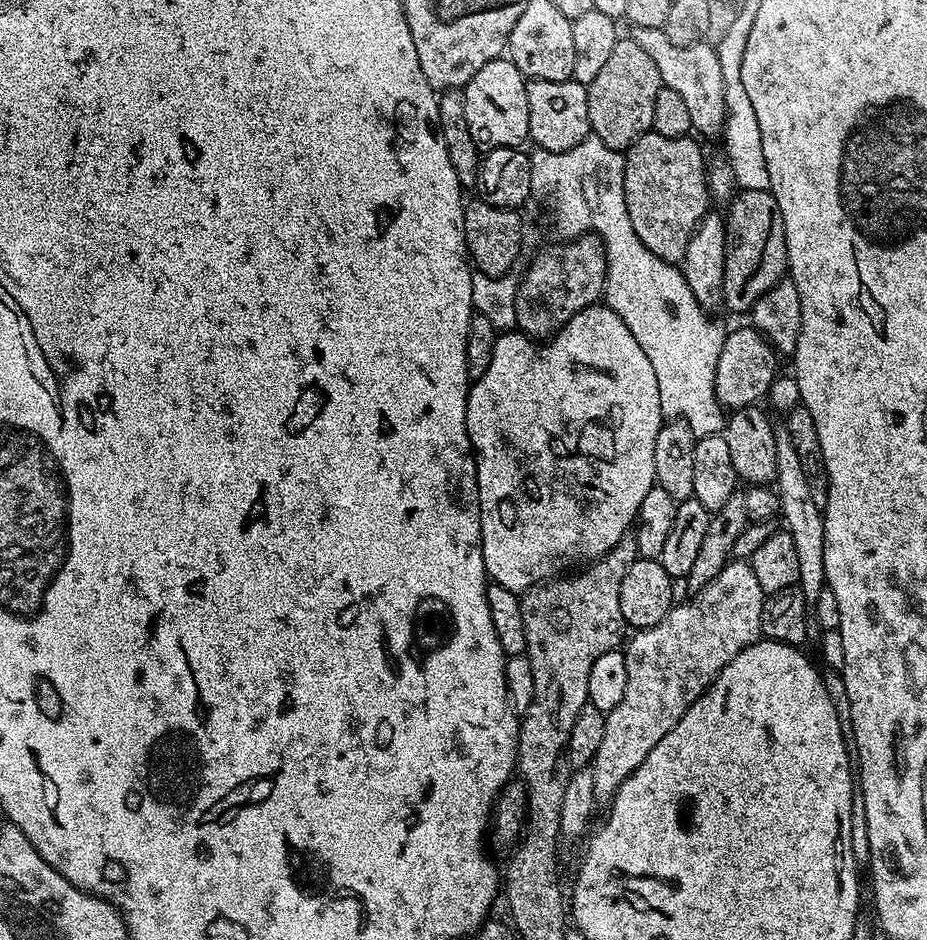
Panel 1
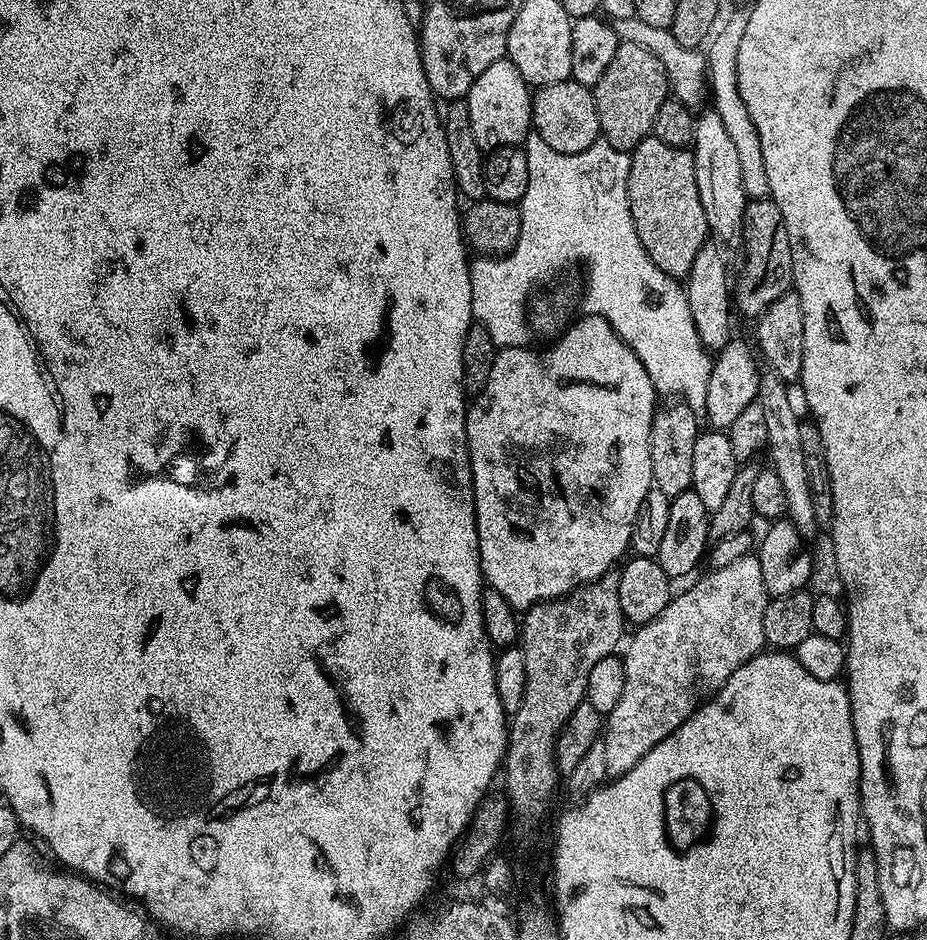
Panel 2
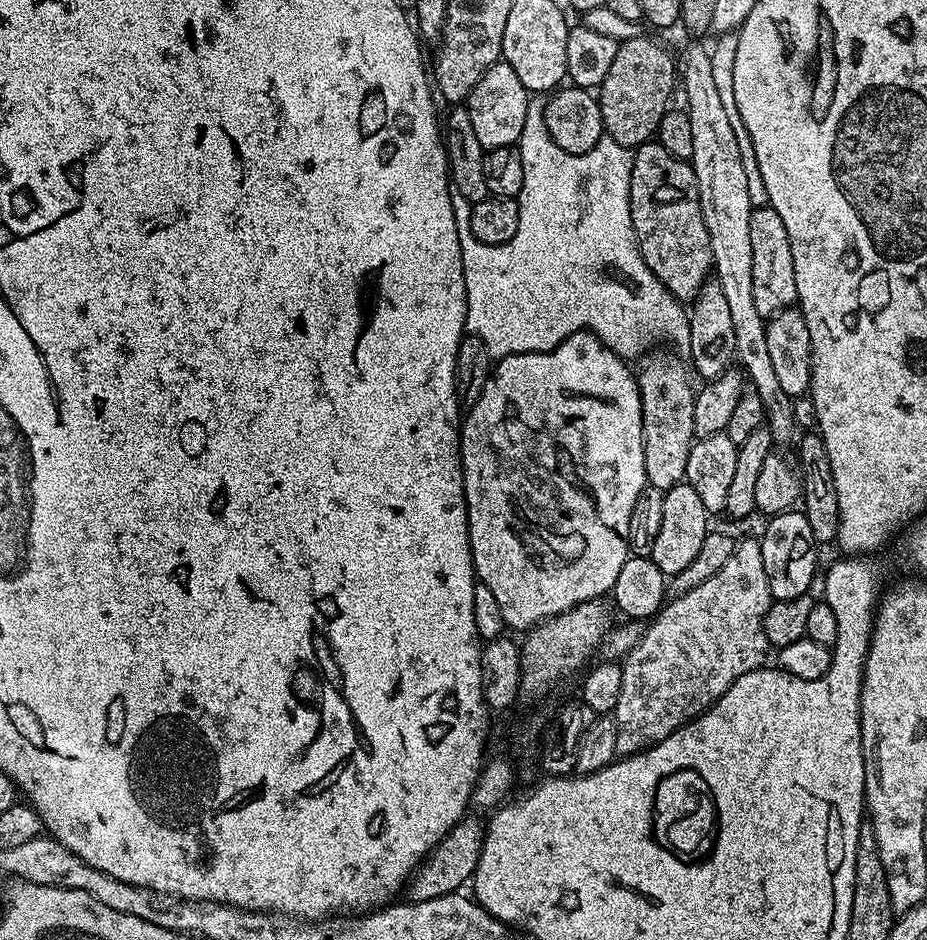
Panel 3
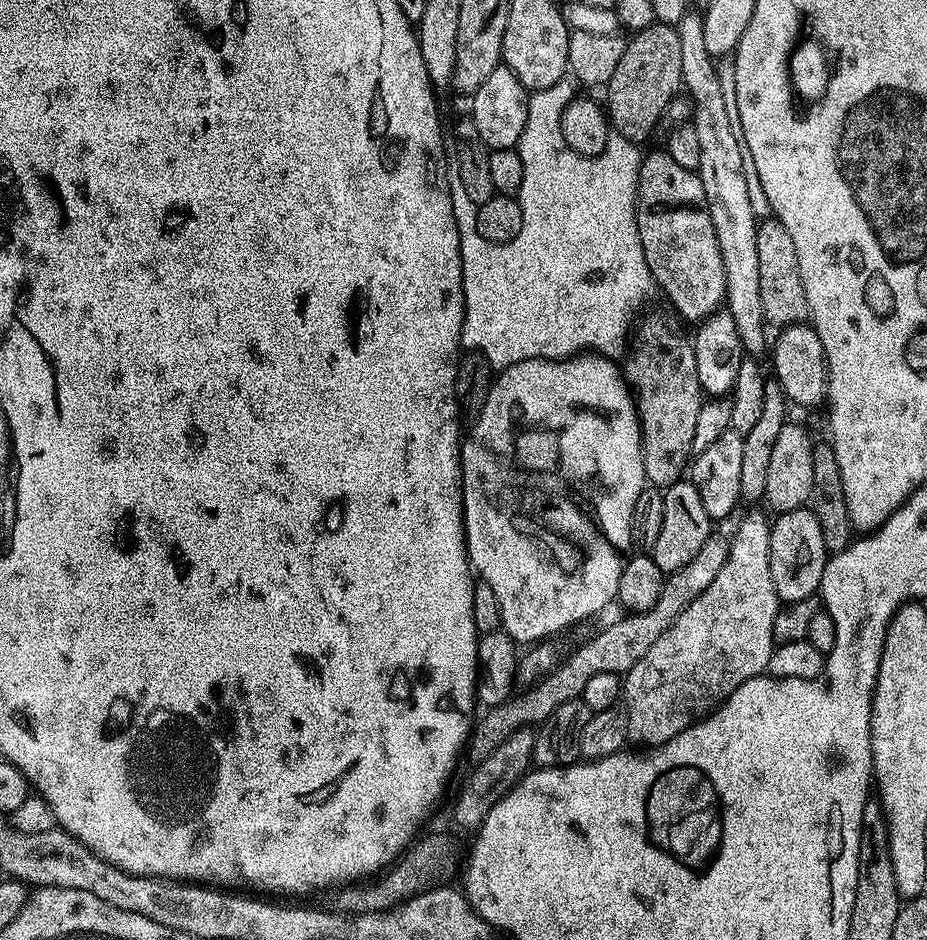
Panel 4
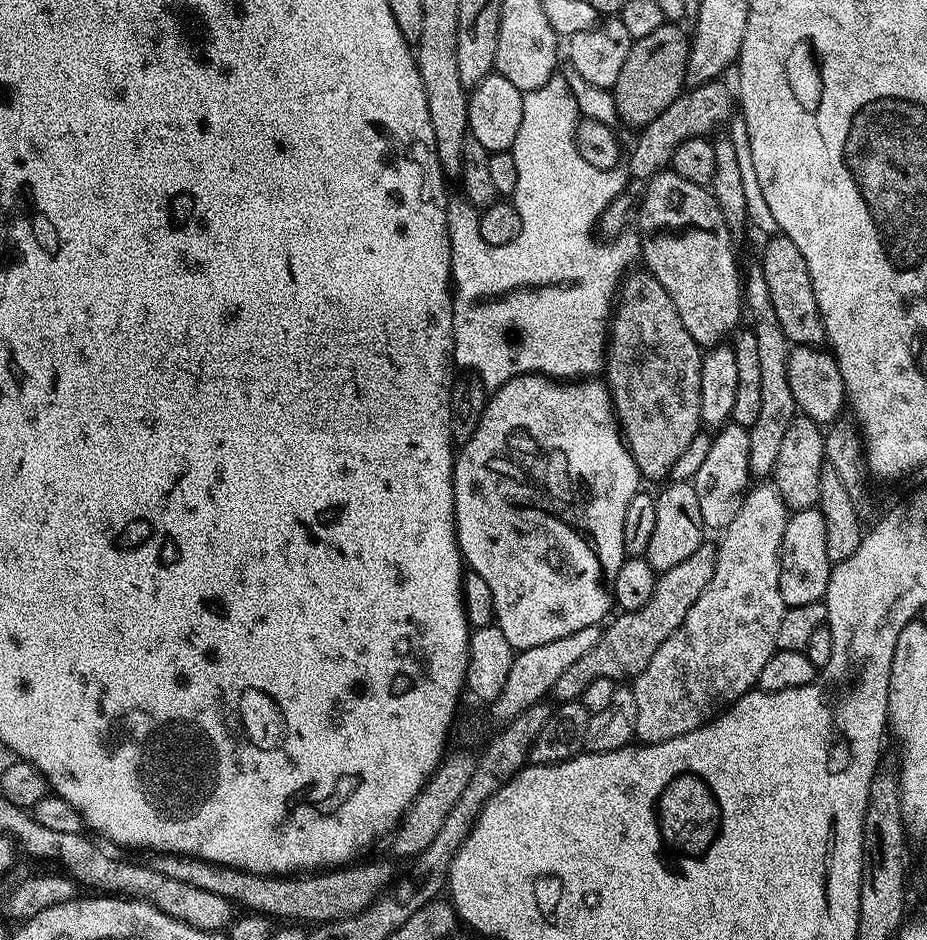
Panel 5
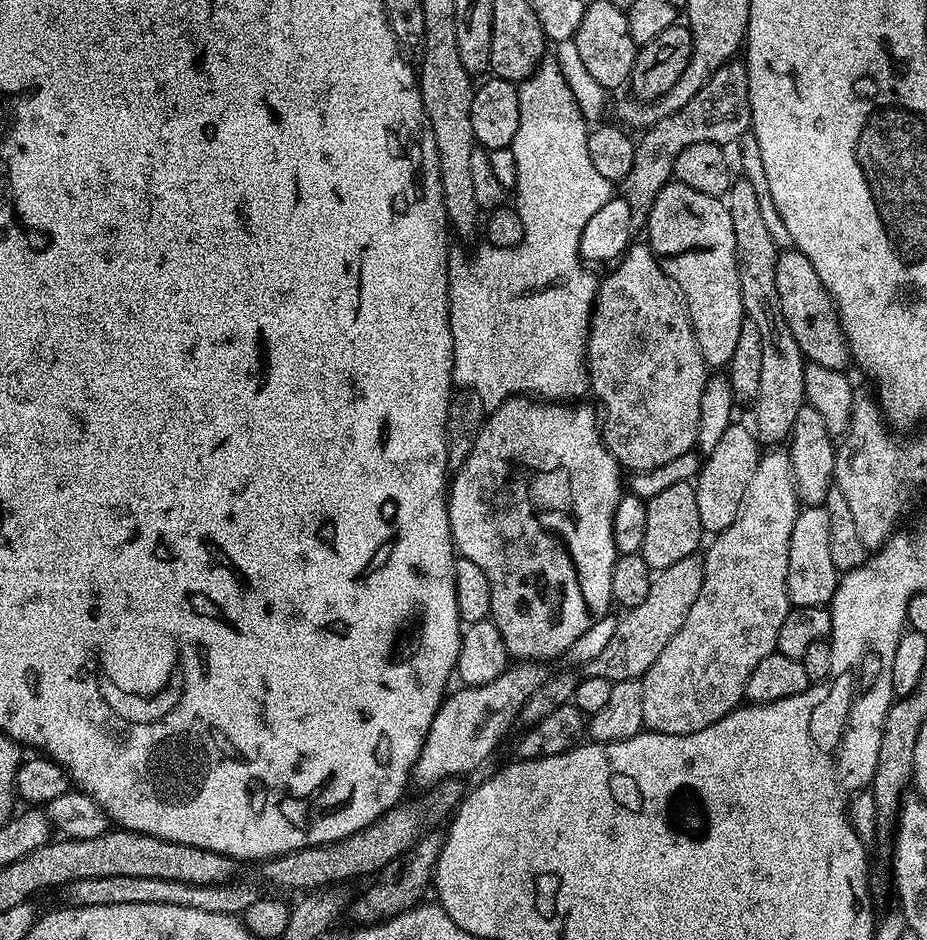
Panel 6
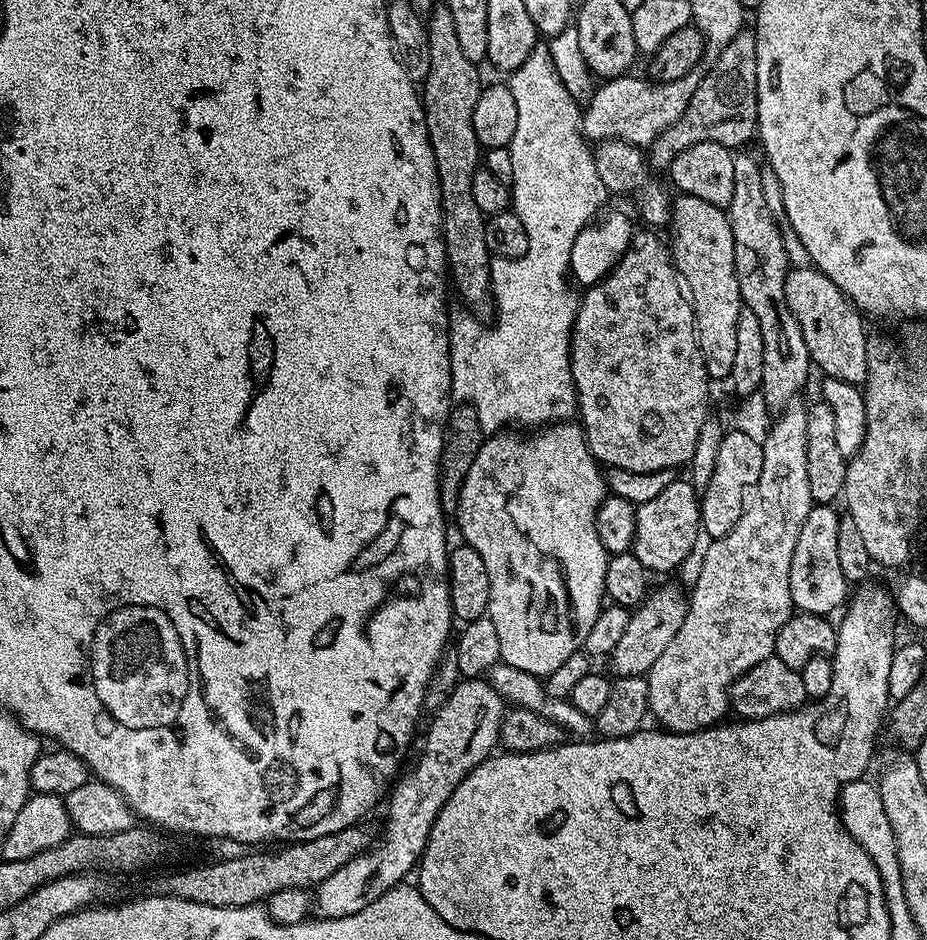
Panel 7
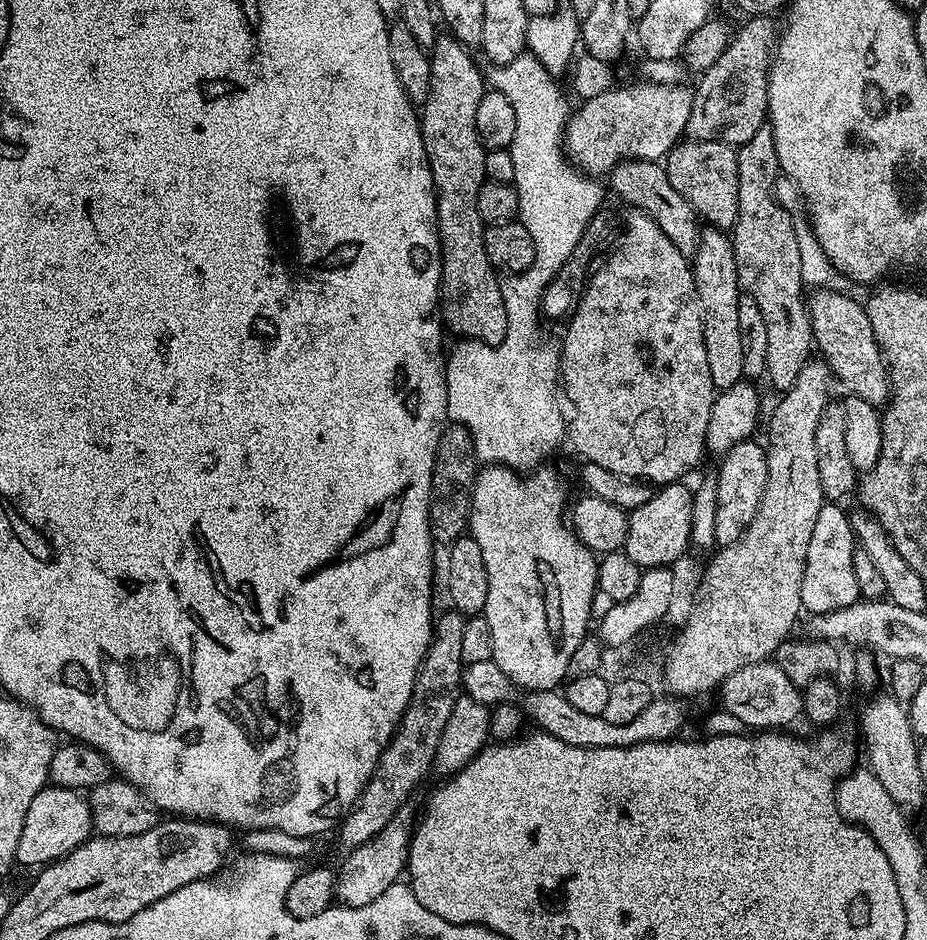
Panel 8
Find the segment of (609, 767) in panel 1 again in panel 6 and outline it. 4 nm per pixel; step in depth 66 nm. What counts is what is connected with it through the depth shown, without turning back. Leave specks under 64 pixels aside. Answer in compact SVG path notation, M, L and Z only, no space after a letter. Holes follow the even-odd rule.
M765 451L754 470L754 478L750 478L750 486L746 486L746 494L742 494L738 518L730 522L725 532L715 533L713 540L716 541L709 546L708 553L703 553L702 590L698 590L698 598L694 601L694 606L690 606L690 614L686 614L682 630L678 630L678 634L674 634L674 638L666 642L666 650L662 650L658 658L654 658L654 666L650 666L650 670L646 670L640 680L645 729L667 736L694 734L698 730L706 730L706 726L718 722L735 708L741 707L745 699L744 687L750 674L754 674L754 666L758 666L762 658L776 651L778 630L782 627L782 621L790 607L790 530L794 530L794 522L801 507L800 498L796 494L796 483L792 480L792 463L787 451Z

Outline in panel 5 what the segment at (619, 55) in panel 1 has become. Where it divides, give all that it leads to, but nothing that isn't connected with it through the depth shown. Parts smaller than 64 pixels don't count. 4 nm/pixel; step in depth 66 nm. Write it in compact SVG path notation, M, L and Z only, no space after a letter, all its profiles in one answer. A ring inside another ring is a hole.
M665 22L654 30L654 34L646 34L646 38L632 41L630 54L626 54L626 63L618 73L618 82L612 87L611 94L617 106L619 119L628 123L632 130L645 128L674 98L685 91L688 78L688 50L690 36L680 29L676 22Z

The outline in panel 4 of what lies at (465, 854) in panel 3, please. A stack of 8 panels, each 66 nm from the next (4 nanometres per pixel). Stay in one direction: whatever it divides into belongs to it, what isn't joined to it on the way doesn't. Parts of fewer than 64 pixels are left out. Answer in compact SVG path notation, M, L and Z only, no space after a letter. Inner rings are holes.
M428 836L424 841L422 840L413 843L405 855L375 878L337 887L331 893L331 896L333 895L331 911L346 916L364 916L368 912L380 914L403 904L406 900L420 896L429 888L447 885L455 876L457 879L458 869L462 864L462 852L460 856L456 848L444 849L444 840L440 836ZM456 867L458 867L457 872Z

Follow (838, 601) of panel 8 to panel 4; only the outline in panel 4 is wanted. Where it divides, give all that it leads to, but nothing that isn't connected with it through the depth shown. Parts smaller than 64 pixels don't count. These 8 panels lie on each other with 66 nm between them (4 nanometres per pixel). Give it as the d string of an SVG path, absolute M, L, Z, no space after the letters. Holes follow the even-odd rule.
M805 506L779 513L775 519L771 521L770 578L774 582L776 597L784 604L793 604L816 596L820 591L824 564L830 555L824 547L822 526L818 518L811 507Z

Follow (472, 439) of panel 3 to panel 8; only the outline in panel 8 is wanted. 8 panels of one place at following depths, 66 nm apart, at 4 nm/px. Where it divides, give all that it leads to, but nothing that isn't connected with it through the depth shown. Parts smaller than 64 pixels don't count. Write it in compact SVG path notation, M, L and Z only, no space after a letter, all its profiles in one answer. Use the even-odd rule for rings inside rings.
M489 464L477 471L476 481L472 487L472 509L468 515L467 531L474 538L474 542L478 542L478 546L482 550L482 558L486 561L486 583L490 585L486 589L486 606L482 615L486 618L486 622L490 622L490 634L492 635L491 660L496 663L498 670L502 670L502 674L506 674L506 678L513 680L517 689L556 690L565 683L570 666L570 657L574 654L574 650L578 650L578 646L589 635L588 619L592 616L592 599L598 596L596 587L598 560L574 531L573 525L566 519L566 505L569 500L568 488L564 485L563 478L554 469L546 468L548 466L537 467L533 476L519 476L510 467L503 464Z

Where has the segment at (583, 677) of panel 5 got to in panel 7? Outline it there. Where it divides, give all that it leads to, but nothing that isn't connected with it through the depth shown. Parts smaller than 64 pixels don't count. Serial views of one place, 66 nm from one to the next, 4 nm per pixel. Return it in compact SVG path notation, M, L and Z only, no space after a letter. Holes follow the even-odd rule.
M664 584L661 588L653 587L648 595L644 597L644 603L635 609L628 617L628 625L622 638L618 638L618 646L610 654L610 660L616 663L617 677L622 676L644 676L658 662L662 650L670 646L674 634L682 626L686 618L688 602L685 593L680 593L672 584Z

